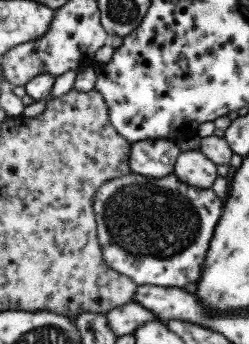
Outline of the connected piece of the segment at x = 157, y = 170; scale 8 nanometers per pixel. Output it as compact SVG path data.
M177 140L136 141L130 144L128 166L139 175L165 177L172 173L179 153Z

